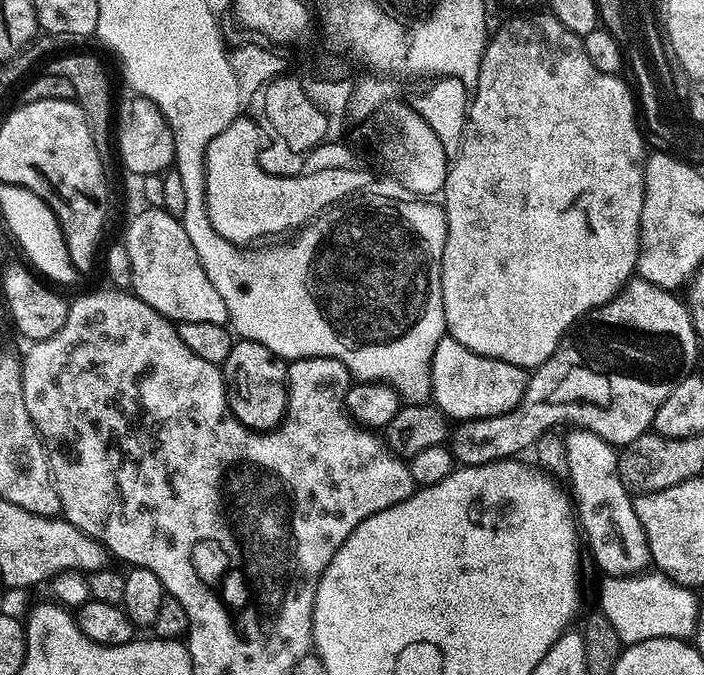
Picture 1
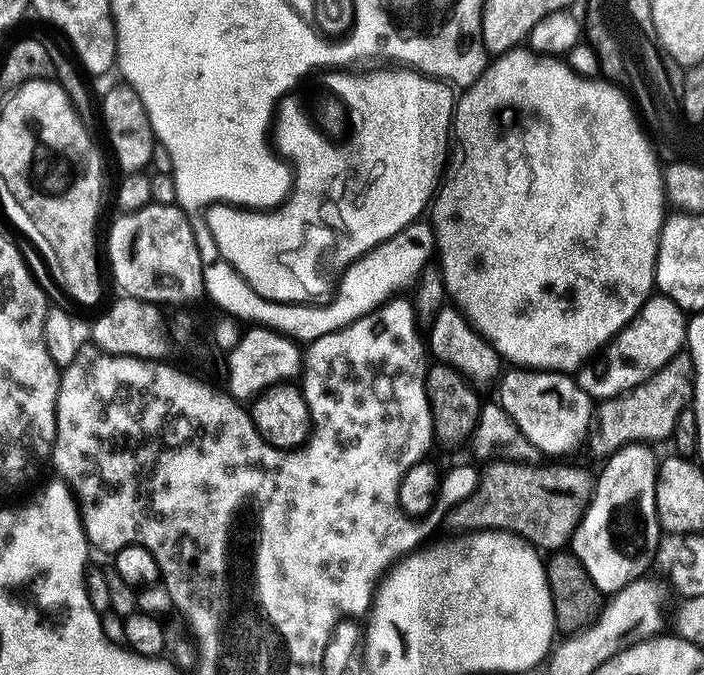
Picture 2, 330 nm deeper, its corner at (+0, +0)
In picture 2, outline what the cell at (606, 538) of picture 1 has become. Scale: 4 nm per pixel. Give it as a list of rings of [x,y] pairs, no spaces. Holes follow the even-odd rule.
[[[543,370],[508,371],[505,371],[498,380],[498,403],[516,423],[518,430],[522,430],[522,434],[532,443],[537,453],[549,452],[552,455],[549,457],[564,458],[562,456],[574,451],[587,438],[588,431],[593,431],[593,397],[583,392],[571,375]]]

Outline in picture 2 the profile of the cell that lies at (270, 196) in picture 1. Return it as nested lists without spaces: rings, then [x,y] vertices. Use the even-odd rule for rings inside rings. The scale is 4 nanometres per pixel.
[[[393,66],[392,76],[388,76],[388,84],[381,84],[378,90],[378,96],[374,97],[373,100],[365,101],[365,125],[356,135],[354,143],[347,147],[330,146],[328,136],[319,133],[308,121],[307,116],[304,115],[301,101],[296,101],[295,95],[287,94],[281,97],[280,103],[275,107],[274,123],[270,128],[270,136],[274,141],[275,151],[287,161],[292,169],[292,191],[288,193],[287,200],[283,204],[273,207],[271,209],[273,212],[251,212],[248,209],[251,207],[237,206],[232,202],[217,202],[209,204],[207,208],[203,209],[202,218],[206,222],[206,226],[210,226],[210,234],[218,246],[221,258],[230,262],[230,266],[234,266],[234,270],[238,270],[238,274],[242,274],[242,278],[248,285],[258,294],[262,294],[262,298],[274,300],[277,304],[299,304],[331,297],[336,285],[340,283],[341,276],[351,269],[352,263],[359,256],[368,253],[368,244],[376,244],[376,240],[384,240],[384,236],[388,236],[388,232],[396,232],[396,228],[400,228],[400,224],[408,224],[408,220],[416,220],[416,212],[426,212],[426,209],[431,205],[438,191],[436,176],[443,174],[444,163],[448,160],[448,148],[444,145],[444,136],[451,137],[454,132],[452,126],[454,92],[451,87],[442,82],[431,83],[427,79],[421,79],[420,76],[411,73],[403,66]]]

